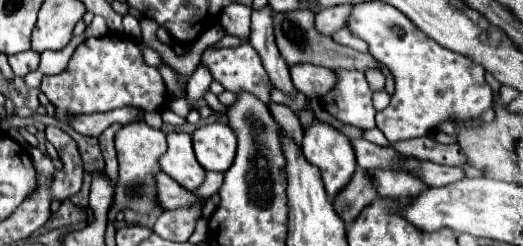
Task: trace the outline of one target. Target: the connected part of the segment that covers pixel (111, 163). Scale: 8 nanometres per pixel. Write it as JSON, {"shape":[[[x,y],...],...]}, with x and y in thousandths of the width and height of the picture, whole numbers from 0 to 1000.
{"shape":[[[212,504],[197,545],[189,545],[189,602],[193,602],[193,626],[197,626],[197,650],[201,650],[201,707],[208,715],[212,740],[224,748],[224,618],[220,618],[220,593],[216,593],[216,553],[220,537],[231,520],[231,504]]]}

